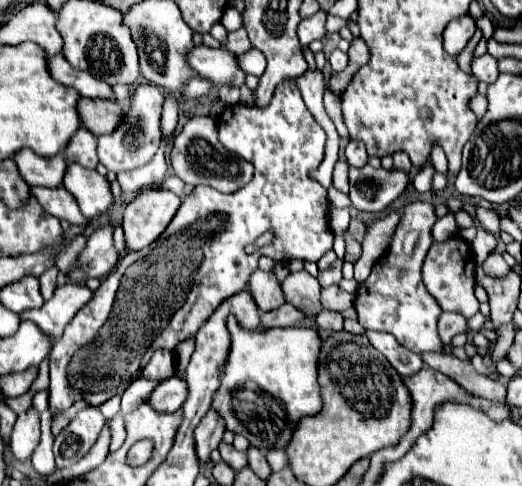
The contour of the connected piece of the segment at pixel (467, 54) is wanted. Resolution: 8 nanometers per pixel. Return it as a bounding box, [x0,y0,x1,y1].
[457,29,483,73]

